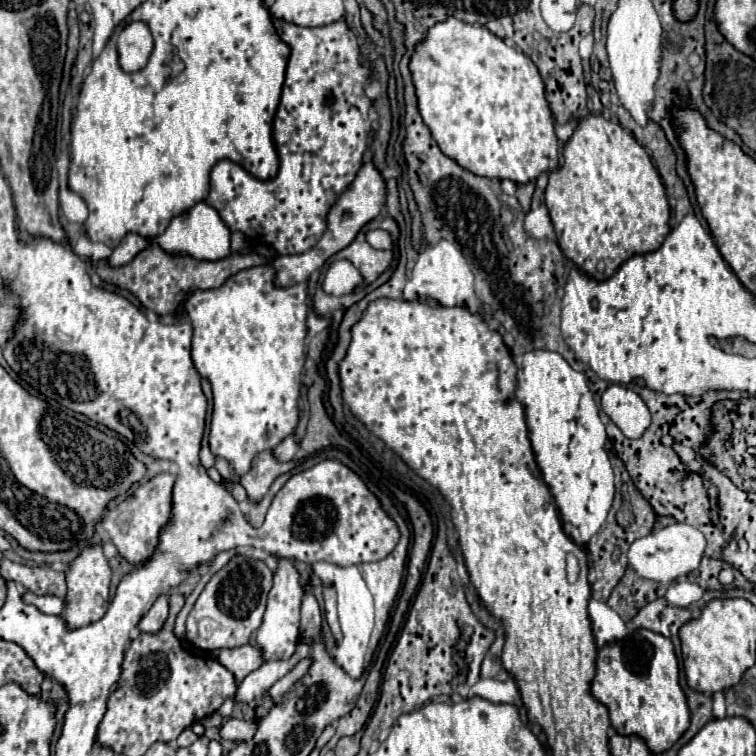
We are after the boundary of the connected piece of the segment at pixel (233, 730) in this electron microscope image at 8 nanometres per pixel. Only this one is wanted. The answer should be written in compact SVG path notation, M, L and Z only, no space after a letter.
M228 718L224 722L224 726L220 728L220 736L224 740L250 740L254 736L254 724L252 722L244 722L244 720L236 720L236 718Z

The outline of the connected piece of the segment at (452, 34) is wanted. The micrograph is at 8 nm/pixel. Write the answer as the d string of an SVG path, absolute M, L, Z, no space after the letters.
M448 18L446 22L436 24L434 28L428 30L426 42L420 44L420 46L416 46L416 54L410 60L410 70L412 70L412 78L414 78L414 86L416 86L416 96L418 96L418 110L420 110L422 118L424 118L424 124L430 128L432 138L438 142L440 150L448 158L456 160L462 168L470 170L476 176L498 178L498 180L512 180L516 184L534 182L540 174L552 172L552 170L560 168L556 120L554 120L552 110L550 110L550 104L546 100L546 88L544 88L544 80L542 80L538 68L532 64L532 60L528 56L524 56L522 52L518 52L512 46L508 46L504 40L500 40L498 36L494 36L486 26L472 26L472 24L466 24L466 22L456 20L456 18Z

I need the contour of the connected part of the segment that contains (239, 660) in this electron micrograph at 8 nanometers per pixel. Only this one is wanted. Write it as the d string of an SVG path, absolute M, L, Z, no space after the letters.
M240 646L240 648L230 648L230 650L216 650L214 652L216 660L226 666L238 683L240 683L250 672L252 668L262 666L262 654L256 646Z

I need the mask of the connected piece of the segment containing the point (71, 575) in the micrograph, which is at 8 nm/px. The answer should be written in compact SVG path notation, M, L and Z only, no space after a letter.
M102 544L86 546L82 552L70 562L66 570L66 582L68 582L68 594L66 594L66 610L62 612L62 618L66 620L68 628L80 628L88 626L90 622L96 622L104 616L108 610L108 586L110 586L110 566L104 556Z

